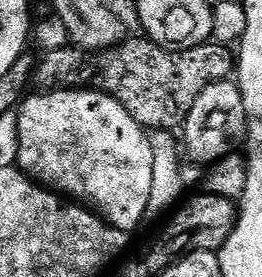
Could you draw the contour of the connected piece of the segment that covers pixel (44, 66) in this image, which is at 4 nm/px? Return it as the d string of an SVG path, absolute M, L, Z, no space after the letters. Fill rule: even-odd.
M130 35L113 48L107 48L93 55L82 52L76 46L66 46L45 52L41 56L42 60L36 61L31 77L32 83L34 85L37 83L36 87L41 90L60 90L66 86L88 86L115 98L115 102L119 102L119 106L123 106L123 110L127 110L127 114L131 114L131 118L135 118L135 122L139 122L146 130L177 130L184 125L187 114L191 114L191 106L195 106L195 98L199 98L199 94L208 84L234 75L235 56L224 44L206 42L196 44L194 48L170 50L159 46L144 35L136 35L133 37Z

